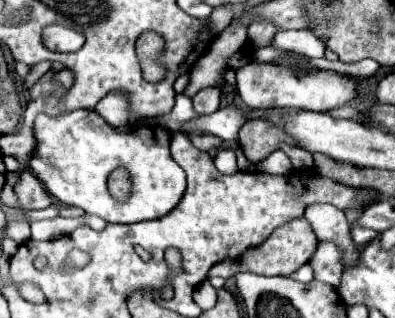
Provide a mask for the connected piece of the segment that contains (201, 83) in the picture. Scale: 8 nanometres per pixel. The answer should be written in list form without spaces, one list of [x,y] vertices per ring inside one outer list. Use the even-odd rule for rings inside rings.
[[[228,26],[208,48],[208,52],[192,66],[190,72],[190,84],[184,90],[186,96],[194,96],[198,90],[216,86],[220,82],[220,76],[228,68],[228,58],[236,54],[244,42],[248,40],[246,36],[246,26]]]

